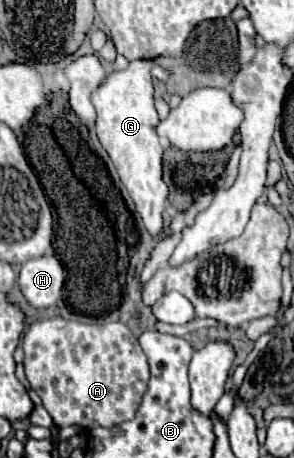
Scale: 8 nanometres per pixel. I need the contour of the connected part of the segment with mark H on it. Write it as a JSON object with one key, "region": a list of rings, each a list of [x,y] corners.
{"region":[[[56,254],[28,260],[18,276],[20,290],[34,308],[48,308],[56,304],[64,292],[64,280],[64,266]]]}

